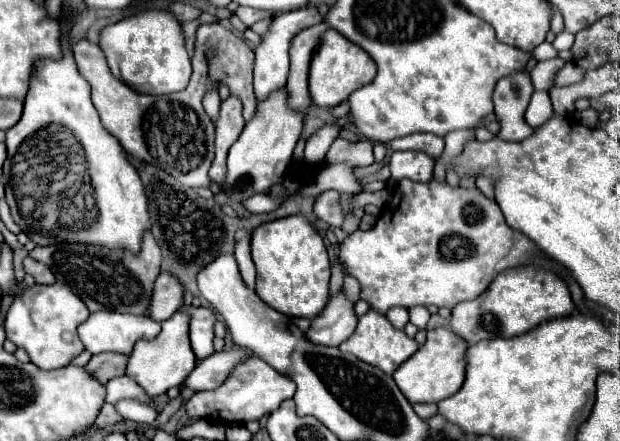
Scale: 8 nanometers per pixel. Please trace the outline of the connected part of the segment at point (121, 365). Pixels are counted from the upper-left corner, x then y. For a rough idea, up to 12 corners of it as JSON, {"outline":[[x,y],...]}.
{"outline":[[95,354],[85,368],[107,384],[125,374],[129,356]]}

